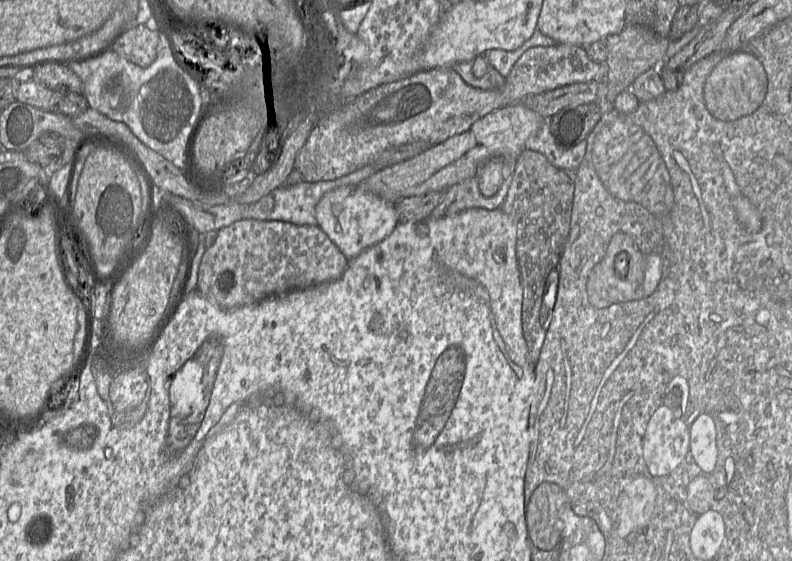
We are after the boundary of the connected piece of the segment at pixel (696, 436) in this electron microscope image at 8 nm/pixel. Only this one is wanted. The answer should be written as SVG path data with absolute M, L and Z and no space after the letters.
M708 414L699 415L690 427L690 449L688 454L694 456L696 462L705 471L711 471L716 463L716 428L713 418Z

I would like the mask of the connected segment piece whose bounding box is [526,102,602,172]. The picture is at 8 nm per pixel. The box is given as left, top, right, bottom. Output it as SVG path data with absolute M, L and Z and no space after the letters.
M596 102L565 107L544 120L540 129L527 140L526 148L543 154L555 167L567 172L574 172L585 156L587 137L601 116L601 109Z

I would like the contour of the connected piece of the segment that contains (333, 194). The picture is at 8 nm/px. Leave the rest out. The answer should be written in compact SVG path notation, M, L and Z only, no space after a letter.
M360 186L338 187L326 193L316 205L317 226L327 234L347 259L354 259L393 232L399 223L395 204Z

